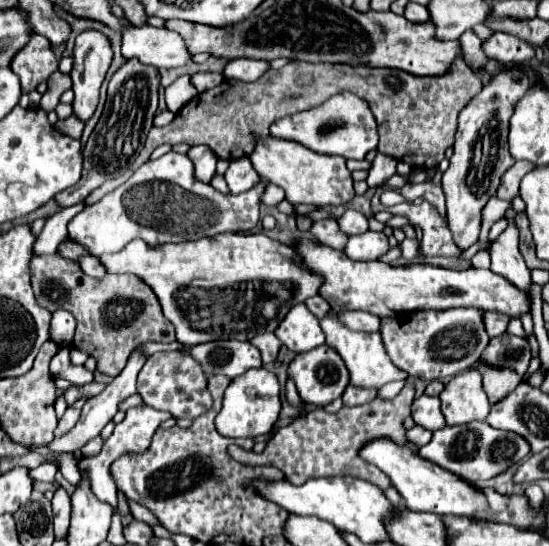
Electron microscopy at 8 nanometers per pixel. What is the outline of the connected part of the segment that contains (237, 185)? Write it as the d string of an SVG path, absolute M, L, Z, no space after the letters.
M241 157L241 159L231 161L231 165L225 173L225 181L229 185L231 195L239 195L243 191L249 191L249 187L253 187L259 181L259 175L253 169L251 161L247 157Z

